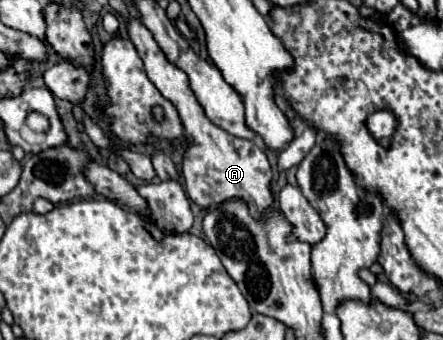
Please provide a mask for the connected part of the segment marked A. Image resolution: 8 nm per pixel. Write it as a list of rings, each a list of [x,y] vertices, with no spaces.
[[[128,19],[128,35],[138,51],[138,55],[144,61],[148,79],[156,85],[156,89],[174,103],[174,107],[178,109],[186,135],[190,139],[190,145],[184,153],[184,163],[182,163],[182,171],[184,171],[184,185],[186,191],[190,195],[190,199],[200,205],[200,207],[210,207],[210,205],[218,205],[224,199],[230,197],[240,197],[248,203],[252,215],[260,217],[268,207],[272,207],[274,199],[270,193],[270,179],[272,179],[272,171],[270,171],[270,163],[266,159],[264,149],[248,139],[240,139],[234,137],[230,133],[226,133],[222,127],[214,125],[202,105],[198,103],[196,95],[190,89],[188,83],[188,75],[178,69],[172,61],[166,59],[164,51],[160,49],[160,45],[154,41],[152,33],[146,29],[146,25],[140,19]]]

